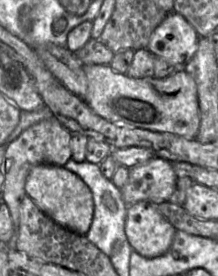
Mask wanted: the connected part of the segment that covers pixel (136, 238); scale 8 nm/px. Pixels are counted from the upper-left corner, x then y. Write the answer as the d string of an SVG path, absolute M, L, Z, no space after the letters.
M146 201L127 207L124 230L132 249L146 258L166 253L177 231L153 203Z

